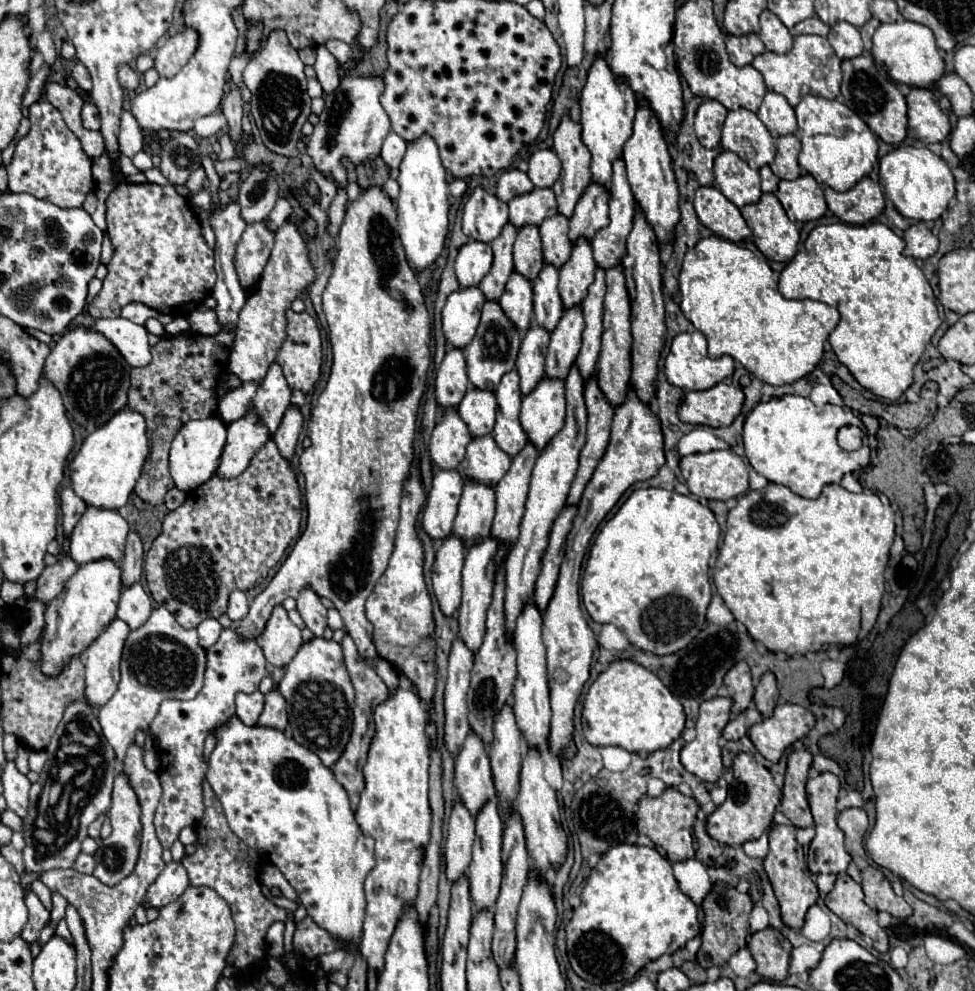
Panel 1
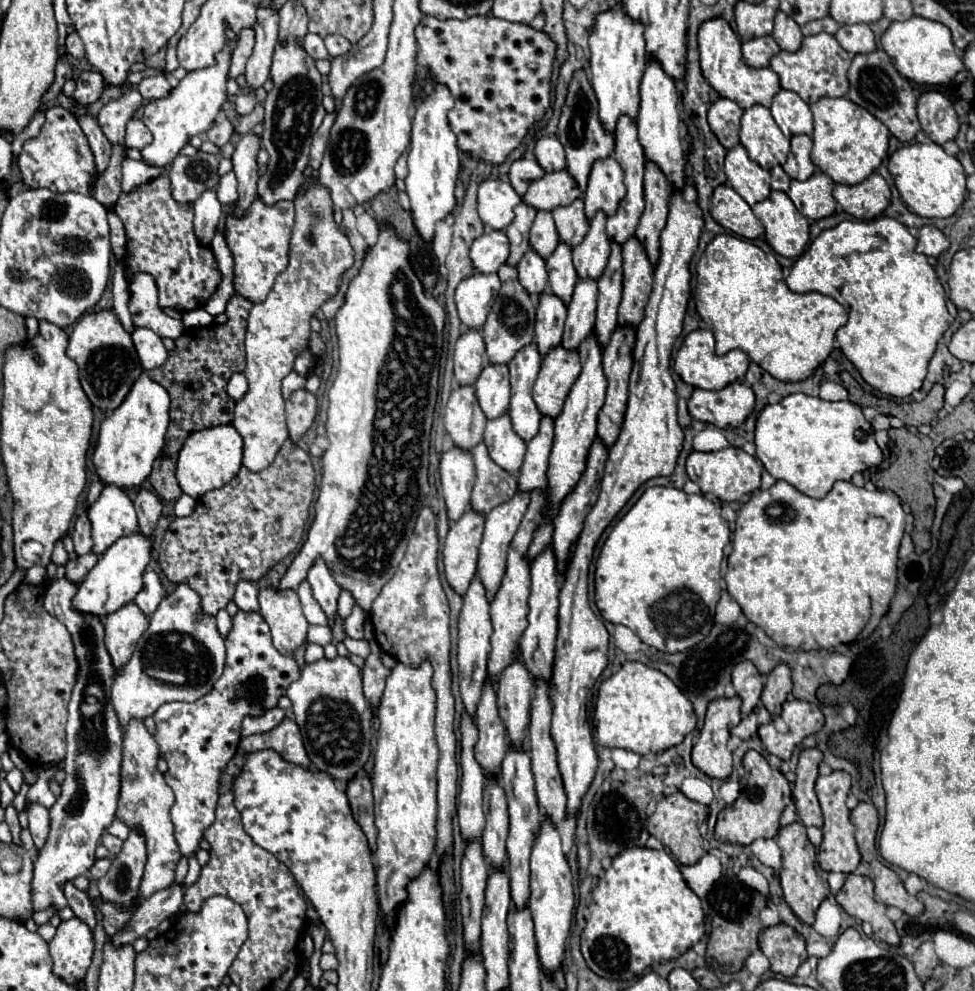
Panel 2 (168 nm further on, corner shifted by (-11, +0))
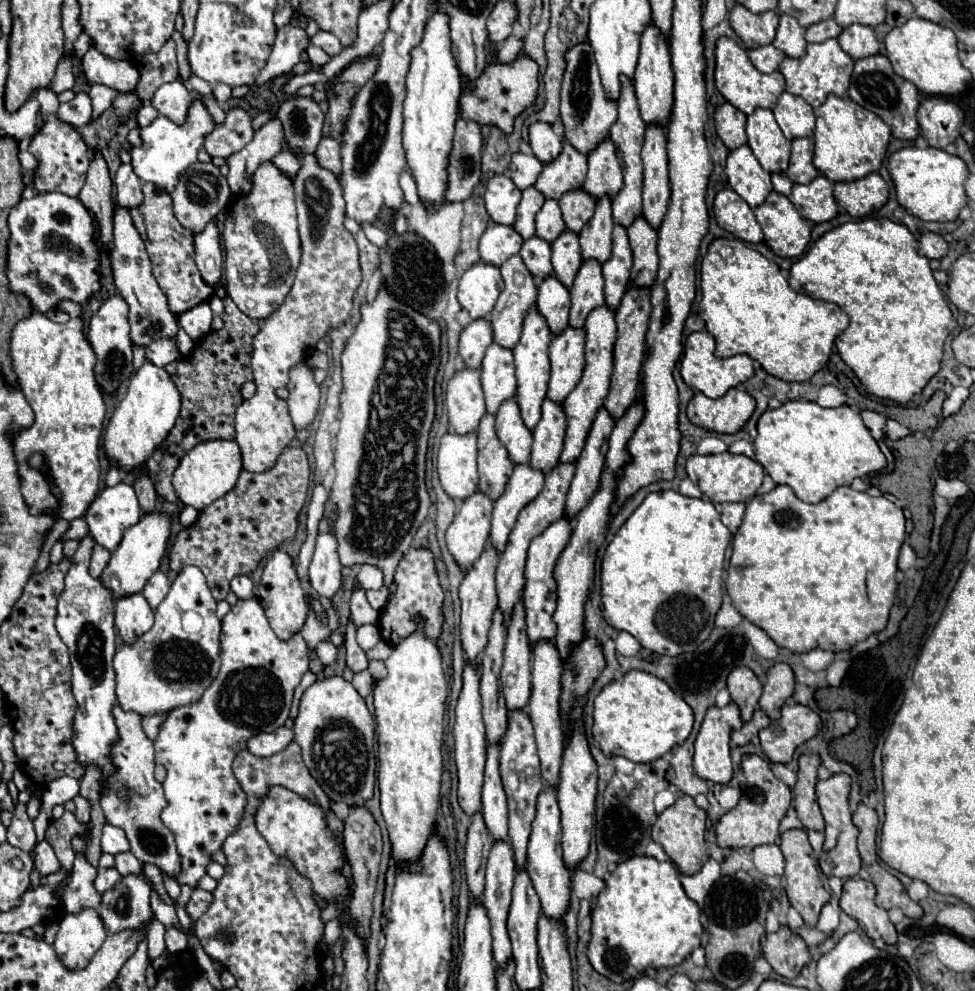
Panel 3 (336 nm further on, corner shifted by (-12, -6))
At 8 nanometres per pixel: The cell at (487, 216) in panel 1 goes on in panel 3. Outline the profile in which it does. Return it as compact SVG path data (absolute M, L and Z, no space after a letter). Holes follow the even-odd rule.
M494 174L486 186L486 210L490 218L498 224L514 224L516 208L522 198L522 192L516 188L508 174Z

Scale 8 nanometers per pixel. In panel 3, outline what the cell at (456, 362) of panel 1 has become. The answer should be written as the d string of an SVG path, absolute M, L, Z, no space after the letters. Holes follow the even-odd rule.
M478 318L462 330L460 336L460 354L468 368L480 368L486 348L494 342L494 334L490 322L486 318Z

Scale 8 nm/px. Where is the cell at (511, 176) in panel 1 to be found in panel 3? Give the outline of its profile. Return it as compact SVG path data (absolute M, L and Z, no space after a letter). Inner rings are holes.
M516 152L512 154L512 162L510 162L510 178L514 180L514 184L524 190L528 186L534 186L538 174L542 172L542 162L532 156L532 154L522 154Z

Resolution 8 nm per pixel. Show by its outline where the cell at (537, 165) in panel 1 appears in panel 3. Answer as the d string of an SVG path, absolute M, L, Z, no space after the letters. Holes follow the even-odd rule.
M534 122L528 126L528 142L534 156L542 164L548 164L562 152L562 140L558 128L546 122Z

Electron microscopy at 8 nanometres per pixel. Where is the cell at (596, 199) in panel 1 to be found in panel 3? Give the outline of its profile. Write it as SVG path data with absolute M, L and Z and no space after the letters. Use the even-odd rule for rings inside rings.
M606 138L598 142L594 152L588 154L588 176L584 188L594 198L600 198L604 194L614 196L622 184L622 168L616 158L616 148L612 140Z

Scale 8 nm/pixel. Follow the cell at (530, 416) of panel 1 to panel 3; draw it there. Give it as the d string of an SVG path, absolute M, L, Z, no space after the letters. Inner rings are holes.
M566 326L560 334L554 334L550 344L550 382L548 382L548 398L554 402L564 402L564 398L578 384L584 370L584 328Z

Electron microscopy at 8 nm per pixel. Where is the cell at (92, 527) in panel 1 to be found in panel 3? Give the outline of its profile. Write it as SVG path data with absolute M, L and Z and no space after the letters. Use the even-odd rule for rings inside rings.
M120 482L112 488L106 486L96 496L84 520L90 526L90 536L112 552L120 544L124 530L136 524L142 514L144 512L138 504L134 488L126 482Z

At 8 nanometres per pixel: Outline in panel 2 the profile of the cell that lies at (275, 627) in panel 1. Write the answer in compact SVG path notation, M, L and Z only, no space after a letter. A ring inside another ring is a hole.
M261 590L259 604L263 618L271 628L273 644L281 654L293 654L307 642L309 622L303 616L295 590Z

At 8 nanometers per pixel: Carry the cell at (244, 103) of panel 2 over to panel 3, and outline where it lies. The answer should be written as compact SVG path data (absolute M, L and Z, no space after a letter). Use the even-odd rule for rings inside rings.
M292 24L282 26L278 30L272 54L270 54L264 70L260 72L256 84L264 84L266 80L288 74L300 62L300 54L308 48L308 44L310 44L310 38L304 28L298 28Z

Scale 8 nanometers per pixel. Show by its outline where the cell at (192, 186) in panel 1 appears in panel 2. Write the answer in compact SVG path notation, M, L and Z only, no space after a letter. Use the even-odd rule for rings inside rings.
M205 190L205 194L201 194L201 198L197 198L195 202L195 236L201 240L201 244L209 246L219 216L221 216L221 204L217 200L215 190Z

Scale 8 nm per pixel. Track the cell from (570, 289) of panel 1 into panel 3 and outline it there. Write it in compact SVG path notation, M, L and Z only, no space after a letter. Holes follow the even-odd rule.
M602 196L596 202L594 216L580 230L580 248L584 260L596 258L600 262L606 262L610 258L612 228L614 228L614 220L612 220L610 196Z

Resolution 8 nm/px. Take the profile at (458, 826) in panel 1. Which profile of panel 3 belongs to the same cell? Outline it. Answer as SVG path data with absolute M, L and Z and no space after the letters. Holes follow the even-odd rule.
M468 660L462 672L462 692L456 704L456 720L454 720L454 760L458 770L458 802L466 814L474 814L482 810L480 792L484 780L484 762L486 762L486 734L482 722L482 700L480 700L480 670L472 666Z

